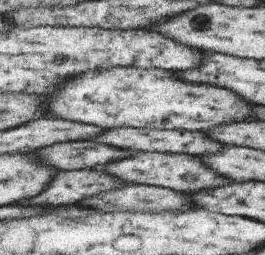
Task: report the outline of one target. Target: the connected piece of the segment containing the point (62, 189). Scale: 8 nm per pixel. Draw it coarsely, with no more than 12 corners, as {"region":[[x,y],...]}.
{"region":[[104,168],[60,171],[24,206],[70,206],[128,186]]}

